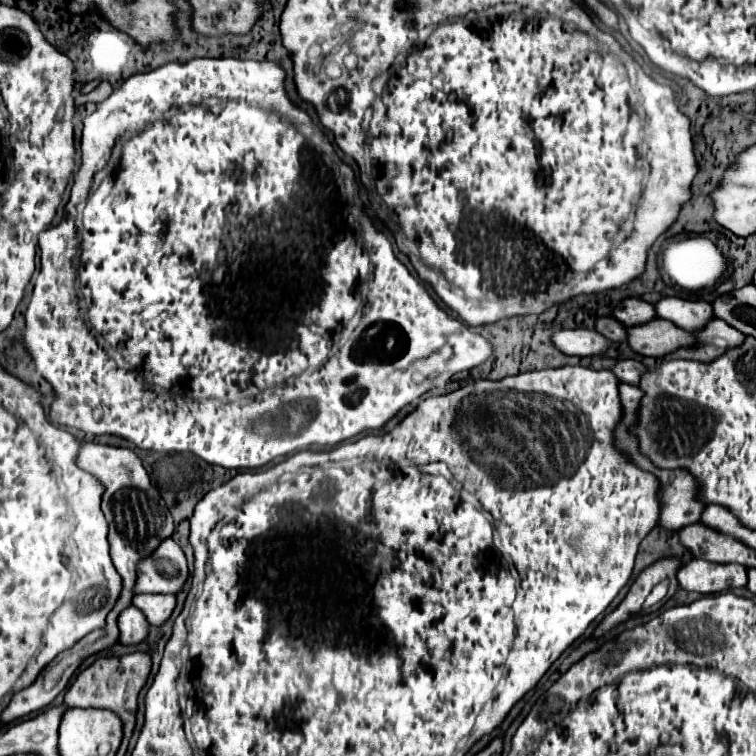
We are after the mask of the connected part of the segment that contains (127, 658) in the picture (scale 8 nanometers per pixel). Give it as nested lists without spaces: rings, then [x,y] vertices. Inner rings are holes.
[[[130,653],[130,655],[122,655],[122,657],[102,657],[76,677],[76,681],[68,689],[64,701],[70,707],[102,707],[102,709],[114,711],[124,723],[124,739],[122,741],[130,741],[134,727],[136,727],[138,693],[146,685],[150,669],[152,669],[152,659],[148,653]]]

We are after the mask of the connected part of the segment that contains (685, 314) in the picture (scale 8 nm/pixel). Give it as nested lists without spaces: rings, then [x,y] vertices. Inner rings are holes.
[[[664,297],[656,303],[656,313],[662,319],[672,321],[680,329],[690,333],[704,329],[712,319],[716,319],[712,305],[706,301],[686,301],[678,297]]]

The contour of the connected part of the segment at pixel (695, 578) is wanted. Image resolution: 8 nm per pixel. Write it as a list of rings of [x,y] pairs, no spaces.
[[[692,559],[678,571],[680,587],[696,593],[720,593],[730,587],[746,587],[748,573],[744,565],[716,565],[704,559]]]

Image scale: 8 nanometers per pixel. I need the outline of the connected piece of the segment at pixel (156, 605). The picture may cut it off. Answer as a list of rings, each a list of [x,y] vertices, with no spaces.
[[[140,593],[140,595],[134,597],[132,603],[146,615],[150,625],[160,627],[160,625],[164,625],[170,619],[170,615],[172,615],[172,611],[176,607],[176,597],[174,595]]]

